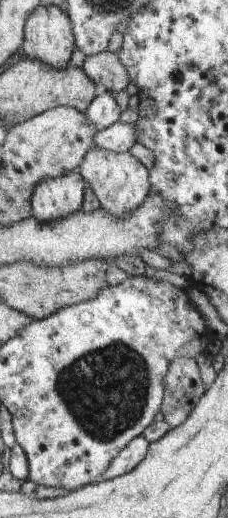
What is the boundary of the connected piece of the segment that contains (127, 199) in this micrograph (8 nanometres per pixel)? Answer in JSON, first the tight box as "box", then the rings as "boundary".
{"box":[78,146,151,218],"boundary":[[[100,146],[90,150],[78,167],[87,185],[90,184],[101,201],[101,207],[119,218],[138,209],[151,192],[151,171],[130,152],[118,153]]]}

